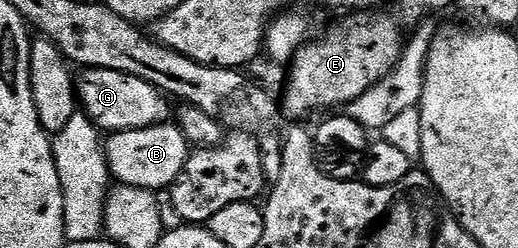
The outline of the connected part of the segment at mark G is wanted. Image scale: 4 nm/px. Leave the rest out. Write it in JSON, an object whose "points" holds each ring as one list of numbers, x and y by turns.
{"points":[[86,68,77,79,77,103,82,114,89,116,103,133,128,131,165,123,172,118,173,103,149,81,133,77,129,73,117,73,117,69]]}

